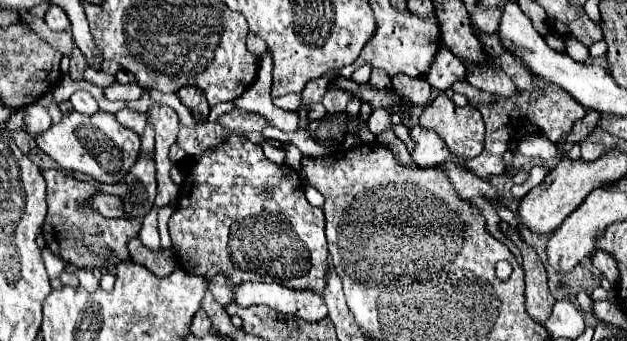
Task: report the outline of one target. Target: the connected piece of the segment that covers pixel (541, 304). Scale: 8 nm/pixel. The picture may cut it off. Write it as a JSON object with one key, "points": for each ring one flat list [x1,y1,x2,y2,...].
{"points":[[502,221,500,231,508,239,512,239,514,245,518,245,518,249,522,251,522,257,524,257,522,267,526,273,526,311,538,323,546,323,546,319,550,317,550,311,554,307,554,301,556,301,546,287,546,269,544,269,542,261,538,259,536,251,524,243,522,235,516,229,512,229,508,223]]}

